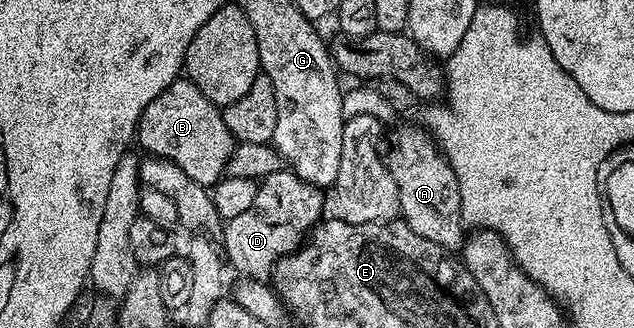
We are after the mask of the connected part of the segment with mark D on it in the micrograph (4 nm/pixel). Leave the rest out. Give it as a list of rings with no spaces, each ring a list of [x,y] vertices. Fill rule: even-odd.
[[[290,169],[275,171],[266,176],[259,183],[257,197],[253,197],[253,205],[249,205],[249,209],[241,213],[241,217],[226,220],[222,228],[221,246],[226,262],[230,266],[232,263],[243,277],[270,276],[275,264],[284,255],[299,250],[305,233],[310,232],[313,225],[324,218],[323,195],[324,192],[320,188],[299,179]]]

